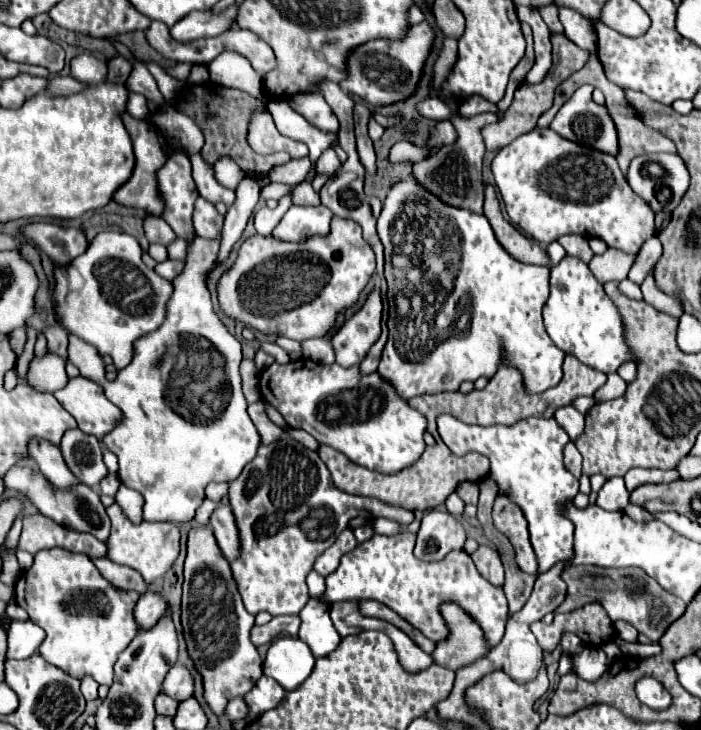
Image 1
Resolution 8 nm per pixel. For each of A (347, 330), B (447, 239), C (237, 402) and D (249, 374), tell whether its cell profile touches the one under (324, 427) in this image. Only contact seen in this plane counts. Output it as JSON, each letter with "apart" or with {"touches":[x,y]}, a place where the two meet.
{"A":{"touches":[348,366]},"B":{"touches":[391,384]},"C":"apart","D":{"touches":[259,385]}}

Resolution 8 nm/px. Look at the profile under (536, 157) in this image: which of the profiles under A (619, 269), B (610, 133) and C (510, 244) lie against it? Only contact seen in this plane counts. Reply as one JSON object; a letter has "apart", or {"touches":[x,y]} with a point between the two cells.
{"A":{"touches":[621,250]},"B":{"touches":[580,142]},"C":{"touches":[513,223]}}

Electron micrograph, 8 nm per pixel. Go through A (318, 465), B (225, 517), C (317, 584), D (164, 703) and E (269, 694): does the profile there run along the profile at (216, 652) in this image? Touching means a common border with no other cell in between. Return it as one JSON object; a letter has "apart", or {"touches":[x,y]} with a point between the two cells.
{"A":{"touches":[239,592]},"B":{"touches":[218,544]},"C":"apart","D":"apart","E":{"touches":[254,685]}}

